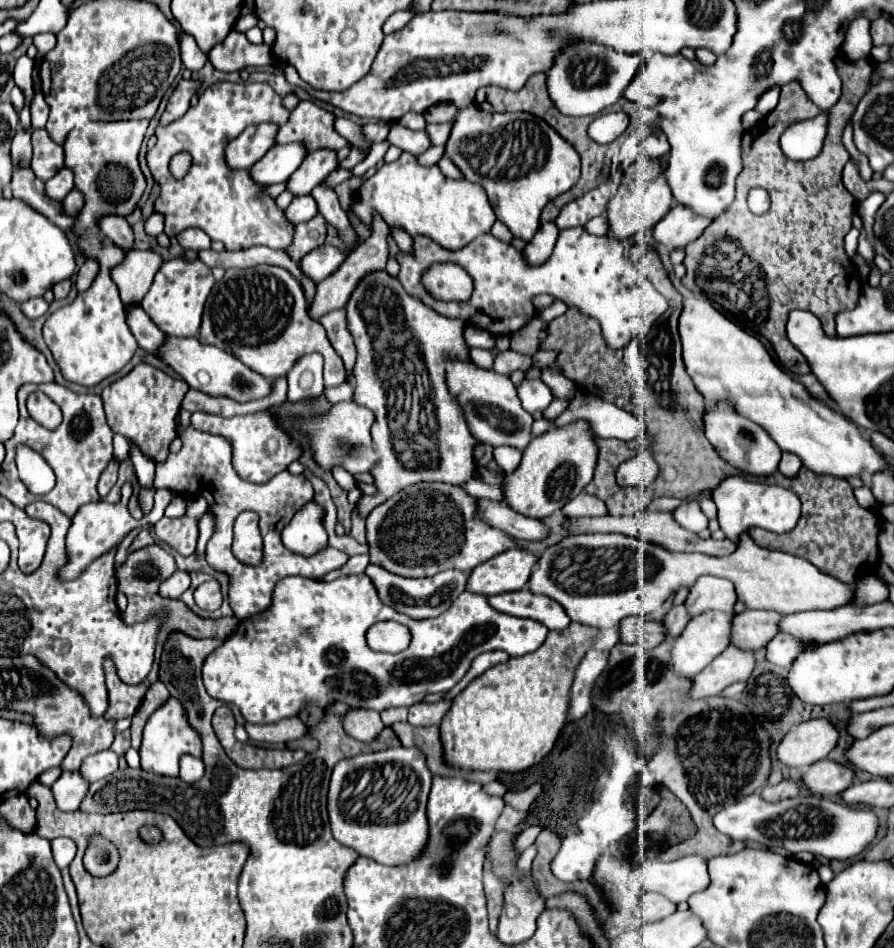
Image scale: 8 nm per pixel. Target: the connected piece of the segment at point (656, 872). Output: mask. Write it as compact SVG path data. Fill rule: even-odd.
M685 856L673 862L645 862L643 866L637 866L631 874L631 882L633 888L639 888L643 892L659 892L663 896L667 896L669 900L675 900L675 904L685 902L691 894L701 892L709 886L709 872L707 872L707 860L703 856Z

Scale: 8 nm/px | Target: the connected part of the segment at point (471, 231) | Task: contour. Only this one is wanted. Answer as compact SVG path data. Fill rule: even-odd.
M403 152L395 162L381 166L375 176L367 178L361 186L361 198L363 200L357 200L351 208L365 224L371 224L373 212L379 212L389 226L399 224L399 228L407 230L411 236L429 236L447 250L461 250L479 234L489 232L497 220L479 184L465 178L447 178L437 164L421 166L417 156L409 152Z

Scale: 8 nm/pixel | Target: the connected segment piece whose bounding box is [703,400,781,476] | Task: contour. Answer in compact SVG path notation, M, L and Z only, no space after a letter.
M725 400L725 402L709 406L703 414L703 424L705 424L707 440L723 456L723 460L733 464L735 468L755 474L755 476L767 476L767 474L777 472L777 466L781 460L779 446L755 422L747 420L745 416L739 416L731 402Z

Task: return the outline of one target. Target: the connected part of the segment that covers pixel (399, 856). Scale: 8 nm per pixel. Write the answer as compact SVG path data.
M389 748L389 750L359 754L341 760L333 770L329 784L329 800L327 800L333 836L341 844L355 848L361 856L373 858L387 866L403 866L419 860L419 856L425 852L423 848L427 848L429 842L427 800L431 790L431 778L433 774L427 768L427 760L423 752L415 748Z

